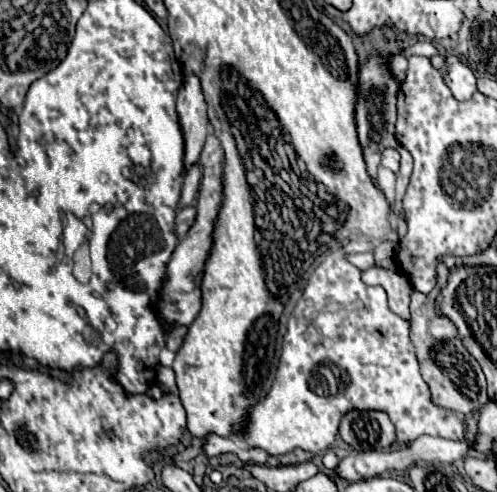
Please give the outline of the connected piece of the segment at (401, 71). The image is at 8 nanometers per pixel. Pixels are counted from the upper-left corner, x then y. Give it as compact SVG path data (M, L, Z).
M393 54L389 58L391 58L391 70L395 70L395 76L399 80L403 80L405 78L405 72L407 72L407 58L401 56L401 54Z

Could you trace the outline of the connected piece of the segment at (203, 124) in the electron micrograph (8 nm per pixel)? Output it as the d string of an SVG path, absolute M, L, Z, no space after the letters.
M187 76L181 90L179 90L179 98L177 98L177 116L179 116L179 124L181 124L181 130L183 130L183 140L185 140L185 170L183 174L187 174L187 170L199 162L199 154L203 150L203 144L205 144L205 138L209 134L207 130L207 104L205 104L205 98L203 98L203 92L201 92L201 86L199 86L199 80L195 76Z

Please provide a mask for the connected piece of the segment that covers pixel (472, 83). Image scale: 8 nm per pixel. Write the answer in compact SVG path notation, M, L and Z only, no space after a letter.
M443 54L443 60L447 64L445 82L451 88L453 96L457 100L471 98L477 92L477 78L473 70L459 56L453 56L453 54Z

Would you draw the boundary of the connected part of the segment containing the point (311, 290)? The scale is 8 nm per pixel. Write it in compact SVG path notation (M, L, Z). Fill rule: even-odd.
M351 240L345 248L328 250L315 259L303 296L289 318L287 334L283 336L283 352L271 390L247 410L247 426L237 434L249 448L261 448L271 456L281 456L295 448L303 448L313 454L323 452L335 442L341 416L353 408L387 412L395 426L399 446L407 446L423 434L447 440L463 438L463 424L457 414L433 404L431 400L429 386L421 378L415 350L411 346L410 325L389 310L385 290L381 290L381 286L365 286L361 282L359 268L345 260L347 252L357 254L371 248L373 244L369 240ZM341 378L347 380L347 386L341 386Z

